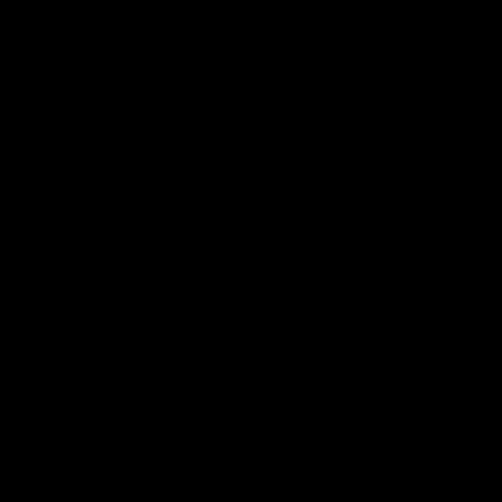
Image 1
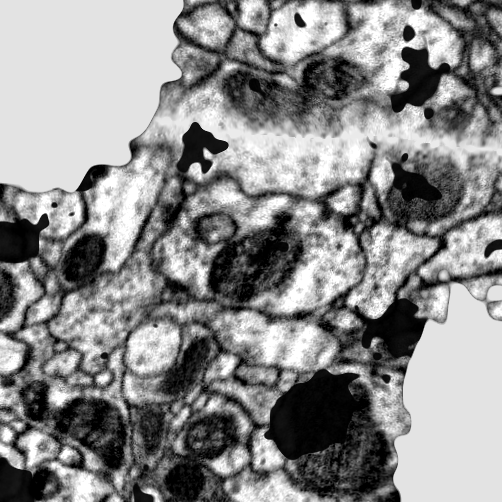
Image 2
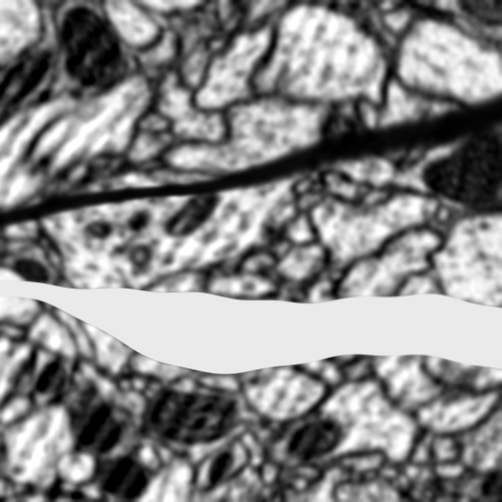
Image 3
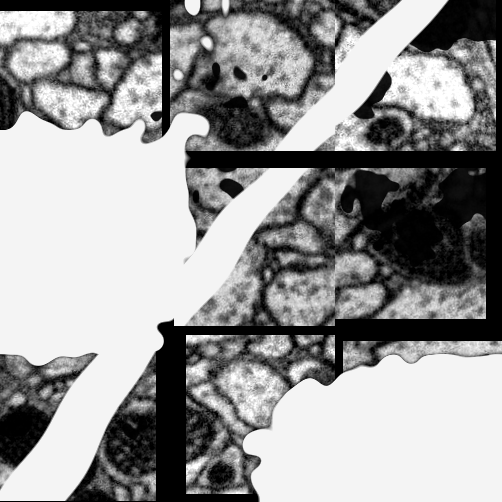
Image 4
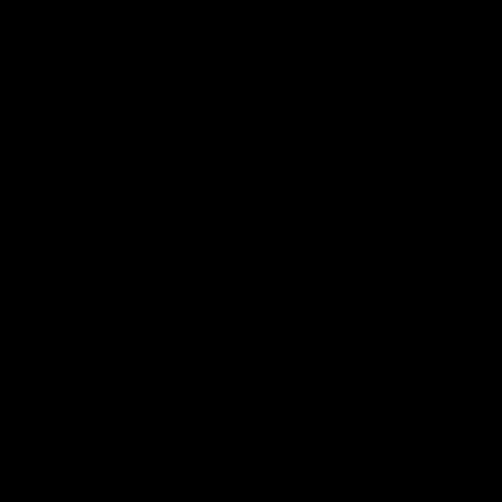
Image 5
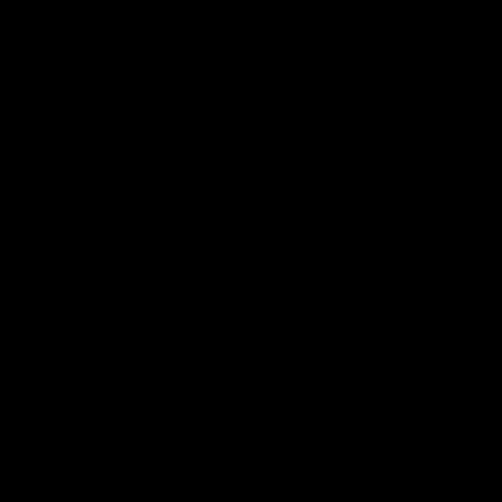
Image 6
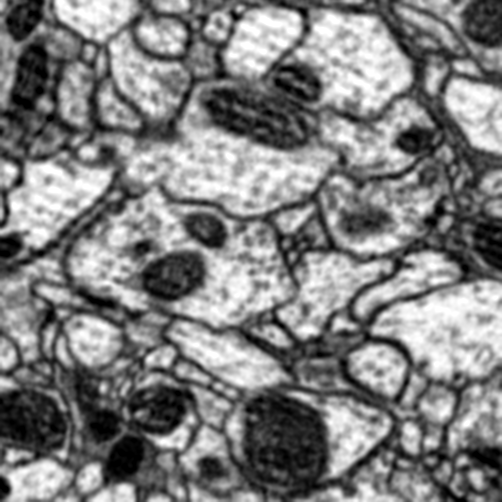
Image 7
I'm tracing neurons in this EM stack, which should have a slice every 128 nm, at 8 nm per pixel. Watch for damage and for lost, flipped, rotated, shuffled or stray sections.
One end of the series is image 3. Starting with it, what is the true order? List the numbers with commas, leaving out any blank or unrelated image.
3, 4, 7, 2

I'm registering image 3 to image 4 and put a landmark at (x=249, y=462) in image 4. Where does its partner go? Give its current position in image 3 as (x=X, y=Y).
(x=251, y=441)

